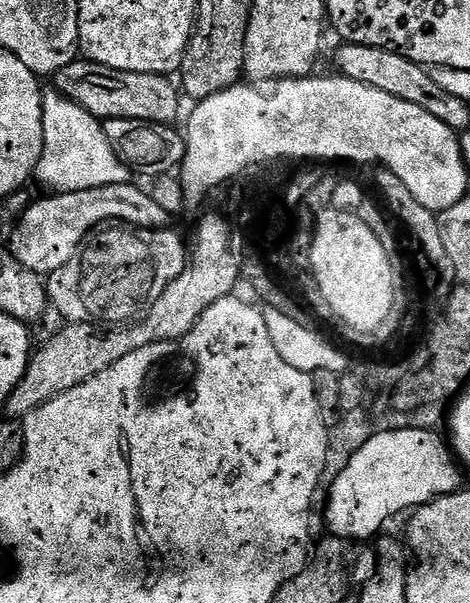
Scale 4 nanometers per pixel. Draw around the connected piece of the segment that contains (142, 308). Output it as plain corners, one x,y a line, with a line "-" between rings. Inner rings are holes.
104,224
92,231
87,238
81,242
80,246
74,252
74,256
70,256
70,260
66,260
66,264
62,264
62,268
58,268
54,273
47,275
46,285
48,287
48,300
53,311
64,317
65,323
69,322
99,322
101,324
124,324
129,320
135,319
137,316
143,315
152,309
154,303
158,300
158,296
162,296
162,292
166,292
168,285
177,278
182,272
184,265
188,263
188,250
186,242
179,238
172,231
172,228
142,228
141,226
130,226
127,224

